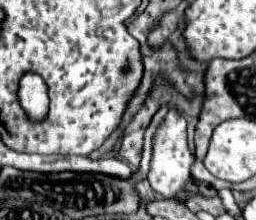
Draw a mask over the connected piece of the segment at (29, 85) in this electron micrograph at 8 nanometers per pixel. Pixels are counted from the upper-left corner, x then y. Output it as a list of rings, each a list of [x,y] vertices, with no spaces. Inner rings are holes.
[[[25,74],[21,78],[19,100],[31,120],[45,118],[45,112],[49,110],[49,98],[47,98],[47,88],[45,88],[45,82],[41,80],[41,76]]]

